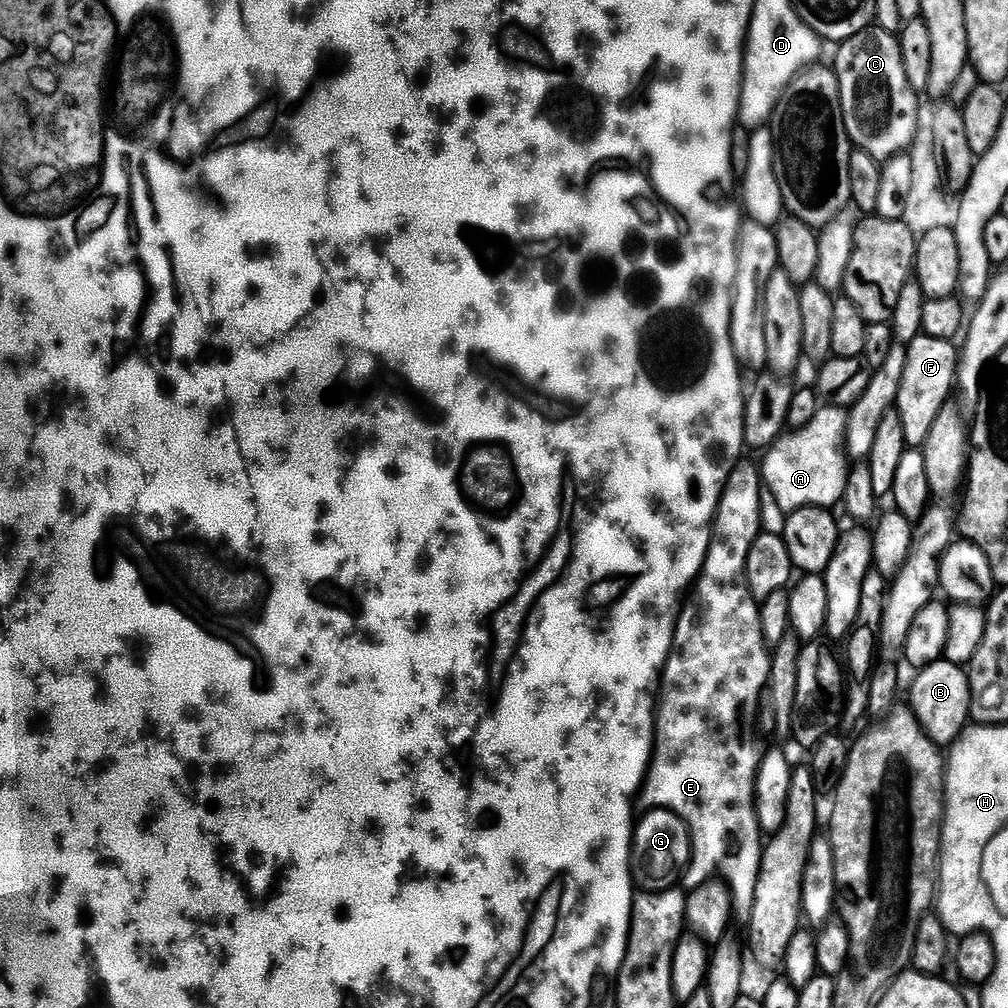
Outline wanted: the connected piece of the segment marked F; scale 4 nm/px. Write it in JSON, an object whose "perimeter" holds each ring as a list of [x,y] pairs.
{"perimeter":[[[918,335],[907,345],[906,370],[902,374],[902,386],[898,390],[895,412],[902,418],[904,443],[916,450],[927,442],[931,427],[939,412],[949,403],[952,386],[957,383],[958,348],[953,341]]]}

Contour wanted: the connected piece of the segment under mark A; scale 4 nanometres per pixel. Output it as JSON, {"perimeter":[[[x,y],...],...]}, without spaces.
{"perimeter":[[[826,404],[811,419],[806,433],[797,433],[796,438],[779,437],[769,447],[764,464],[760,466],[761,475],[781,513],[808,507],[832,508],[843,501],[848,475],[843,450],[846,424],[847,413],[837,405]]]}

